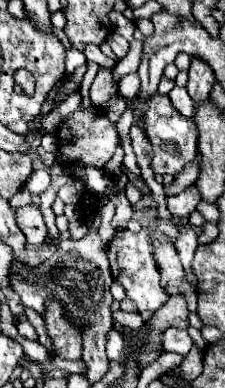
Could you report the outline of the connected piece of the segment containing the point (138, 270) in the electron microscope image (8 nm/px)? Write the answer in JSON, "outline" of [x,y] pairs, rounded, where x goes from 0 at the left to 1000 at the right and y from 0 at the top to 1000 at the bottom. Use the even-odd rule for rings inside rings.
{"outline":[[[631,588],[631,598],[613,598],[613,603],[587,603],[578,593],[524,593],[507,619],[480,634],[480,670],[489,670],[507,722],[551,737],[560,763],[604,778],[613,804],[649,804],[649,799],[693,804],[702,794],[720,794],[747,778],[747,758],[711,737],[711,706],[684,680],[676,624],[667,624],[649,588]]]}

